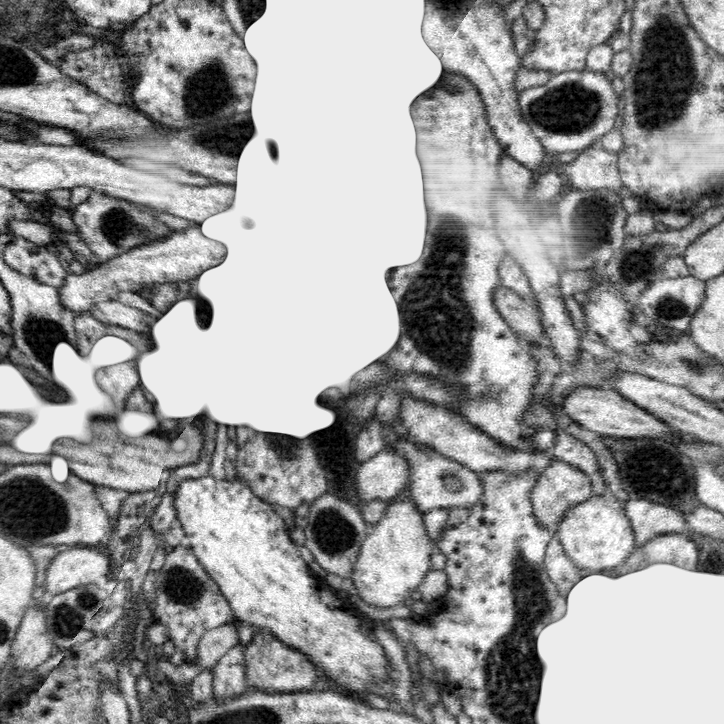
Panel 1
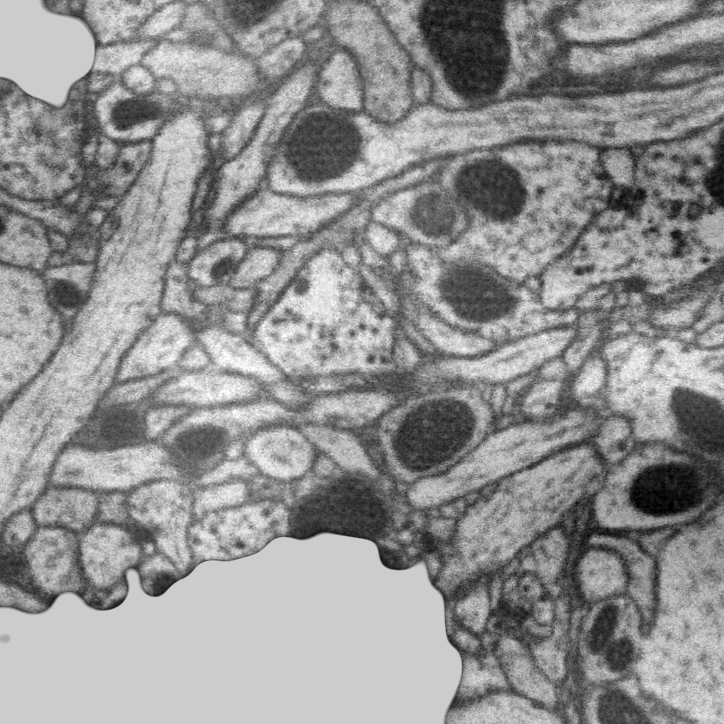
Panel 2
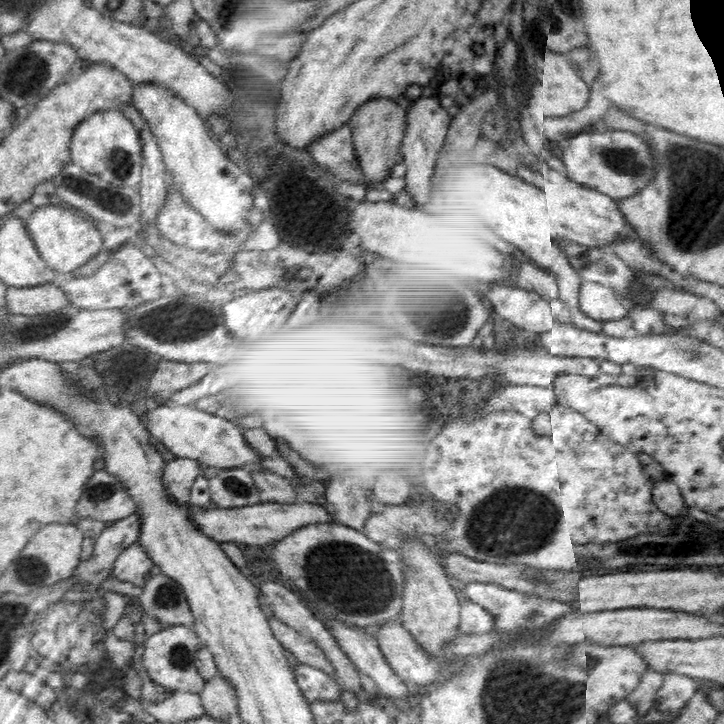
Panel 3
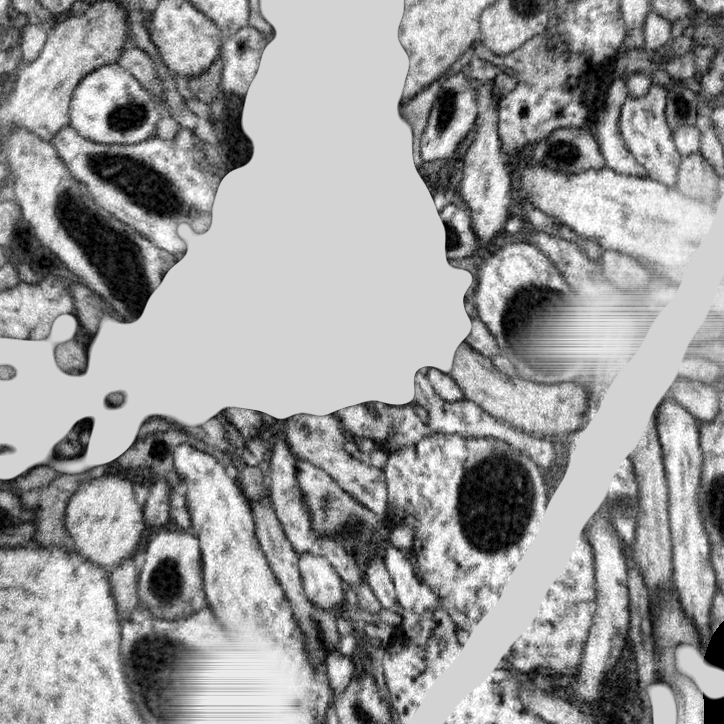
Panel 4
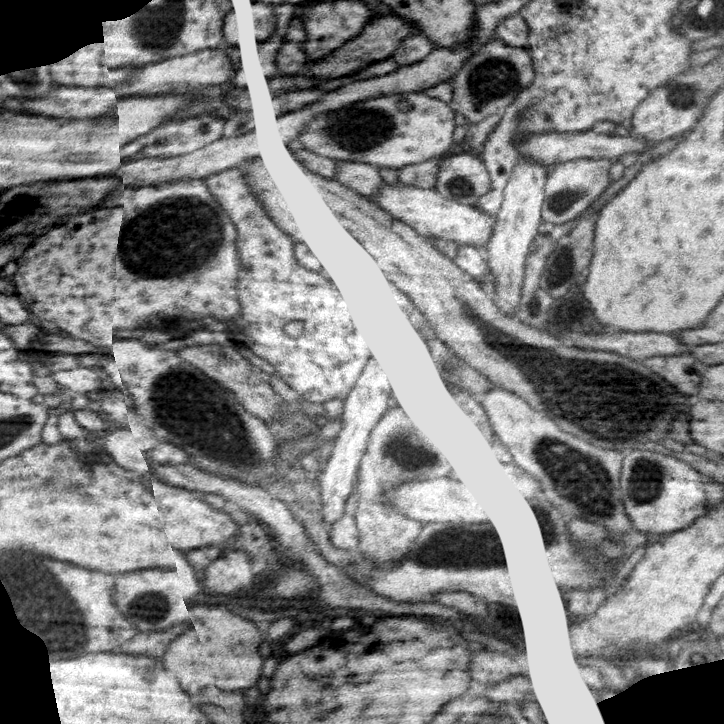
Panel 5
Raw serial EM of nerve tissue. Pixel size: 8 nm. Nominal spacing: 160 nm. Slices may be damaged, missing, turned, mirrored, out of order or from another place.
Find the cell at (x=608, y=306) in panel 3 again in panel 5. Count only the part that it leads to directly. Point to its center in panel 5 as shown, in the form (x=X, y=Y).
(x=130, y=449)

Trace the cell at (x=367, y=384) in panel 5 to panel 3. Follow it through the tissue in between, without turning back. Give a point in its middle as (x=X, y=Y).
(x=425, y=134)

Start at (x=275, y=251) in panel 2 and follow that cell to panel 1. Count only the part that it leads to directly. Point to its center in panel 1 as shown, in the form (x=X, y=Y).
(x=523, y=320)

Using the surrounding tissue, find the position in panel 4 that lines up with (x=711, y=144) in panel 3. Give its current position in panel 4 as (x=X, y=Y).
(x=137, y=695)

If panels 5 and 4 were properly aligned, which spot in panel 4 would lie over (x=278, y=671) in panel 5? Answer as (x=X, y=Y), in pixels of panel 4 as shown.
(x=75, y=451)

